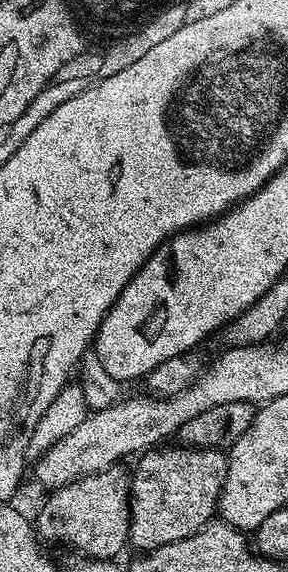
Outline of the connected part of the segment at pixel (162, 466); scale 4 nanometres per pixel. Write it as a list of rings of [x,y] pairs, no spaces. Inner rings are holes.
[[[159,445],[149,451],[142,452],[137,456],[136,462],[138,463],[132,470],[130,475],[130,538],[128,540],[131,548],[135,547],[135,552],[149,553],[156,550],[162,545],[172,545],[174,541],[184,541],[192,537],[194,533],[200,530],[201,527],[205,527],[207,523],[211,522],[215,518],[218,510],[218,498],[220,493],[224,489],[224,481],[226,480],[226,474],[228,473],[228,465],[226,460],[228,458],[226,451],[211,451],[208,447],[183,447],[181,445]]]

